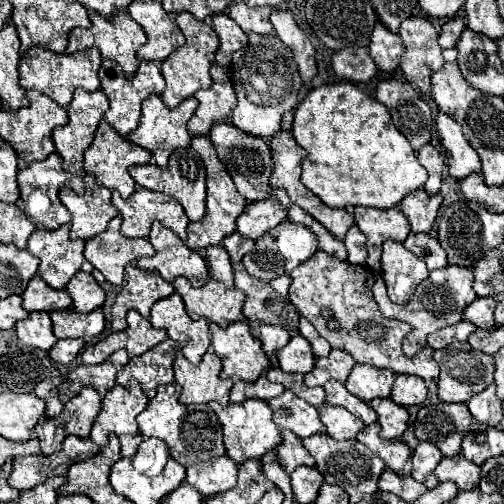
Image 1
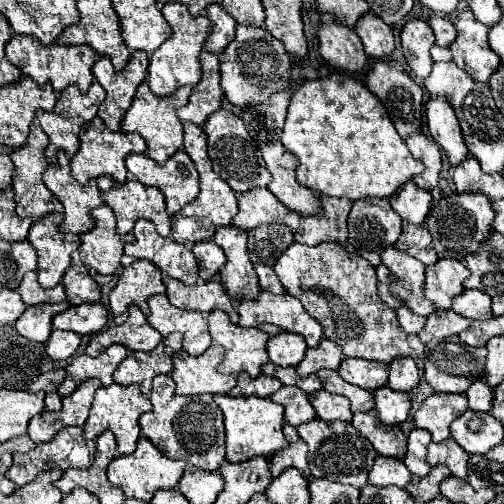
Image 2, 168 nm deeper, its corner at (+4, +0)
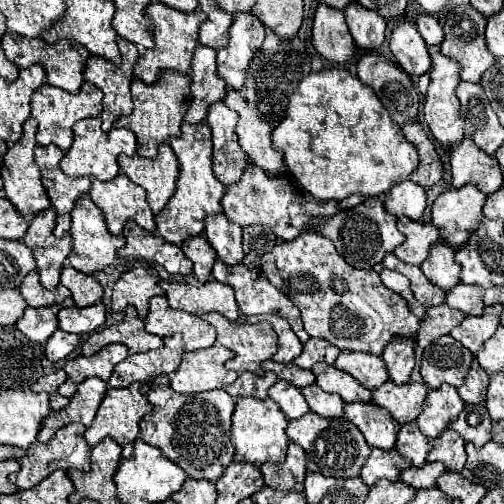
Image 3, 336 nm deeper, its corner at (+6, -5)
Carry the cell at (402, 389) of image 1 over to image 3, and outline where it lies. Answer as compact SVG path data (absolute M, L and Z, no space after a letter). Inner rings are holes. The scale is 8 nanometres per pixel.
M398 337L398 341L390 341L390 345L386 345L382 353L382 359L394 383L408 383L414 369L414 341L404 337Z

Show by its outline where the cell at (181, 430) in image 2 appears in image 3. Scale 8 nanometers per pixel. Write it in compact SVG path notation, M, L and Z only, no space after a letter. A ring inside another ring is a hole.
M158 375L150 385L148 401L154 409L140 421L140 437L148 445L160 449L192 479L212 479L212 483L220 479L234 457L234 445L230 441L232 413L236 407L234 397L224 389L182 395L172 391L168 375Z

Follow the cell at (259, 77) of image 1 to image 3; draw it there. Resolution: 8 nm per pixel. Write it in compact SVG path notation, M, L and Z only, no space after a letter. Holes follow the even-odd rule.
M252 13L234 15L230 27L230 41L218 51L218 75L234 89L240 89L246 79L246 69L254 53L264 41L264 25Z

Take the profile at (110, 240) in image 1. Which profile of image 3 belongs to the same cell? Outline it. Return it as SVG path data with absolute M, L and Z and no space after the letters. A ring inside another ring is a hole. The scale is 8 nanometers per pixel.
M80 195L72 209L72 231L70 233L74 237L74 245L72 245L72 253L68 259L70 259L70 265L84 275L92 275L108 267L116 259L116 251L124 245L124 237L114 237L112 233L108 233L100 209L94 207L88 195Z

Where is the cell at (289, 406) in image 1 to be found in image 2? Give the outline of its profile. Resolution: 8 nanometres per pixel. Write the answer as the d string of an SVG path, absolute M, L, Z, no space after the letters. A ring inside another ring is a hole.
M282 386L270 396L270 400L284 406L284 422L290 426L300 426L316 418L316 410L312 408L308 396L296 386Z

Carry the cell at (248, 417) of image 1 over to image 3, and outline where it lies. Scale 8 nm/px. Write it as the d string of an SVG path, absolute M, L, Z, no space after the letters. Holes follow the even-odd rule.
M270 397L266 399L236 399L236 409L232 415L232 443L236 447L234 461L244 463L282 463L288 449L288 435L286 435L286 415Z

